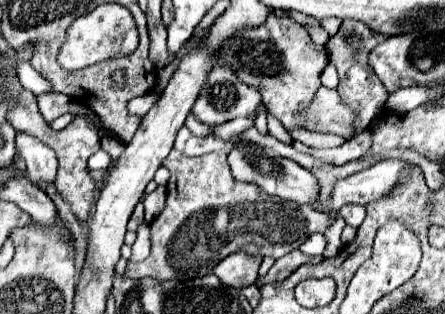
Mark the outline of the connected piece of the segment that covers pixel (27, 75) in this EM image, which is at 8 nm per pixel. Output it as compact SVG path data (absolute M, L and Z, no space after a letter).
M21 62L17 66L17 76L19 76L21 84L27 90L33 90L37 96L39 94L51 94L53 92L53 86L37 70L33 70L33 66L29 62Z

